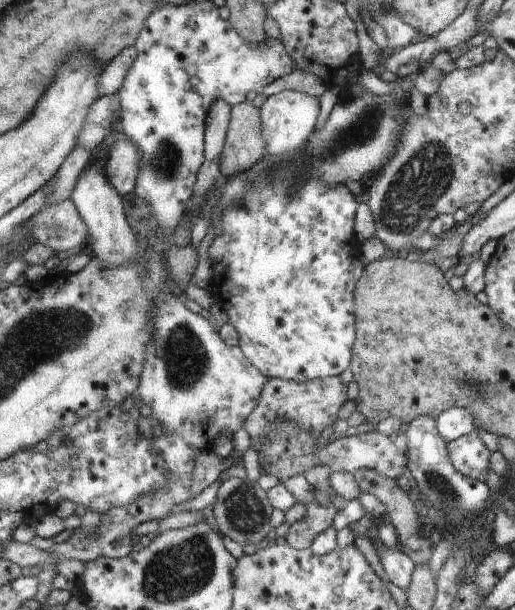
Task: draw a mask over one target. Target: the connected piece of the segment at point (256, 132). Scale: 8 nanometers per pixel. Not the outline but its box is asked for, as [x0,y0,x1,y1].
[220,100,266,177]

